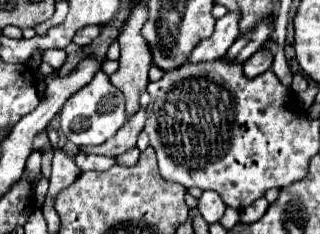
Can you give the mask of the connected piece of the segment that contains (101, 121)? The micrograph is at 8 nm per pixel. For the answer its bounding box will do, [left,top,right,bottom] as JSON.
[60,71,126,145]

